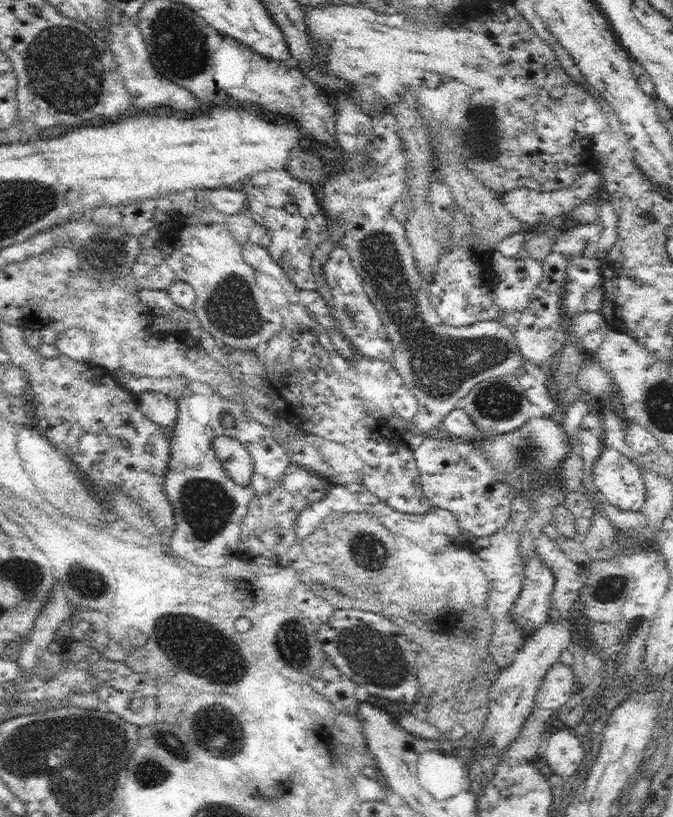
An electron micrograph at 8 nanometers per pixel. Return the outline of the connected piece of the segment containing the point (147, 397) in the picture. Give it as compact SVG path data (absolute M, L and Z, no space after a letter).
M141 389L135 391L138 408L151 422L168 431L177 420L177 399L161 389Z

